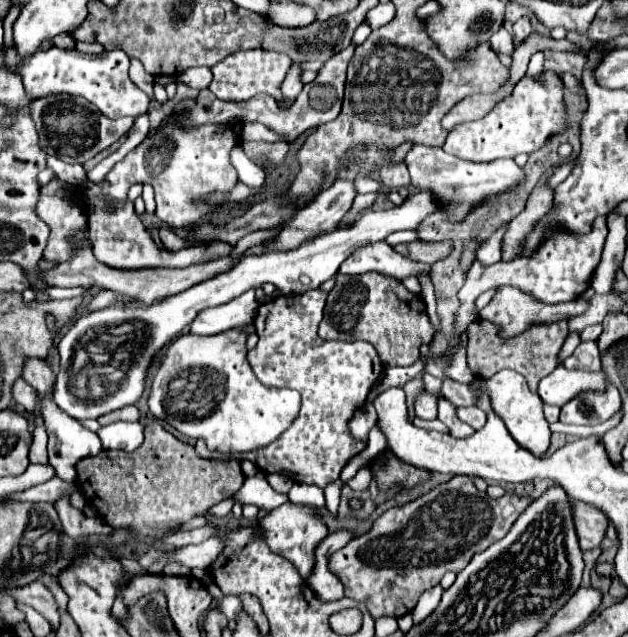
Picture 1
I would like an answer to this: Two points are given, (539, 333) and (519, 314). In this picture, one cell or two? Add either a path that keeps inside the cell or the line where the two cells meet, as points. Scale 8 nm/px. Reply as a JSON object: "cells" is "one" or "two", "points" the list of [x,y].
{"cells":"two","points":[[479,319],[489,320],[493,322],[493,325],[500,326],[501,335],[506,338],[517,336],[534,324],[551,324],[558,320],[569,319]]}

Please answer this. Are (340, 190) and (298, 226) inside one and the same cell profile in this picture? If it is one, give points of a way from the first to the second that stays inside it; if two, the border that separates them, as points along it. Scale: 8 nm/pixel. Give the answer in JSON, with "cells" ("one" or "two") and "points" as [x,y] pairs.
{"cells":"one","points":[[328,197]]}

